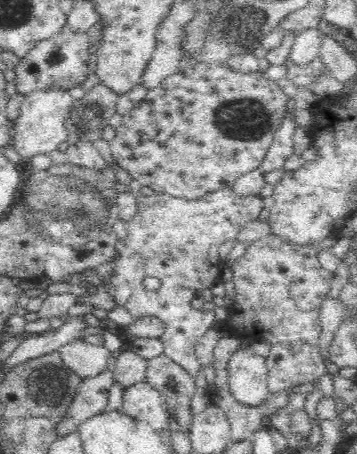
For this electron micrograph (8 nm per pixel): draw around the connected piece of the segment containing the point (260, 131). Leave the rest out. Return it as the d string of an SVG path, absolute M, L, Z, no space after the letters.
M213 63L213 65L195 65L195 67L185 66L181 71L167 76L157 86L157 89L147 90L143 101L140 101L135 109L123 116L123 122L116 128L115 137L110 141L111 153L115 164L128 171L132 179L136 179L143 186L151 187L153 191L163 192L173 197L193 199L204 196L205 193L216 189L233 188L237 178L241 177L242 173L247 173L250 169L262 165L265 152L273 141L272 134L278 129L278 126L281 125L287 115L287 98L288 96L277 85L275 80L266 78L263 72L235 73L232 69L229 69L228 64L217 63Z

